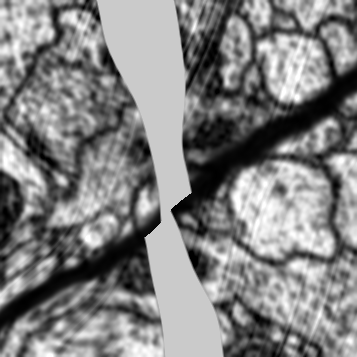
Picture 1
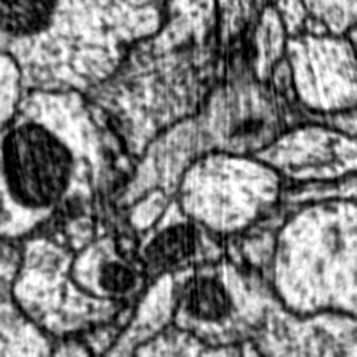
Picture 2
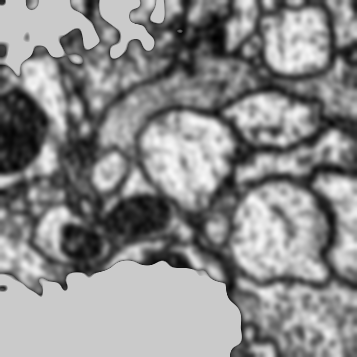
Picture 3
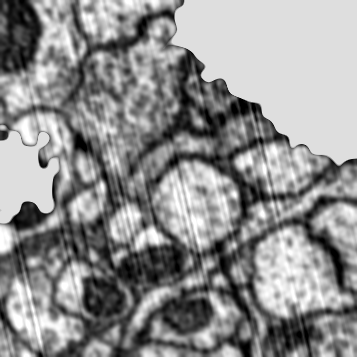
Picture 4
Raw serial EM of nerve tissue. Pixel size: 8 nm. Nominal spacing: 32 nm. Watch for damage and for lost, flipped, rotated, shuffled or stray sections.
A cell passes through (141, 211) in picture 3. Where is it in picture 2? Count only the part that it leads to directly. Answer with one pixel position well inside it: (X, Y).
(171, 241)

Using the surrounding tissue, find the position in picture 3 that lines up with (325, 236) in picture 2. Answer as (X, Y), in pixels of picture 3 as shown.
(276, 219)

